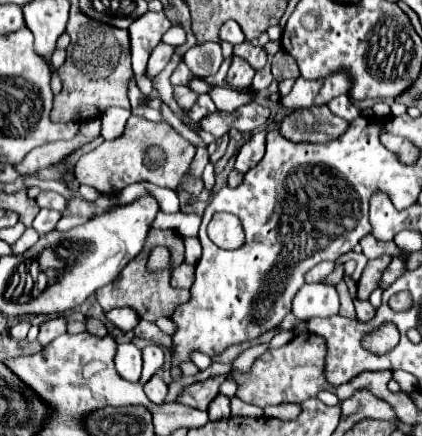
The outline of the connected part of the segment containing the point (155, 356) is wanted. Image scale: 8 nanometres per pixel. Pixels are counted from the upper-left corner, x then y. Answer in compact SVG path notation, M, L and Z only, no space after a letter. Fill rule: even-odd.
M147 345L143 349L143 373L141 373L139 383L145 385L155 375L155 371L163 367L163 363L165 363L163 349L159 345Z

